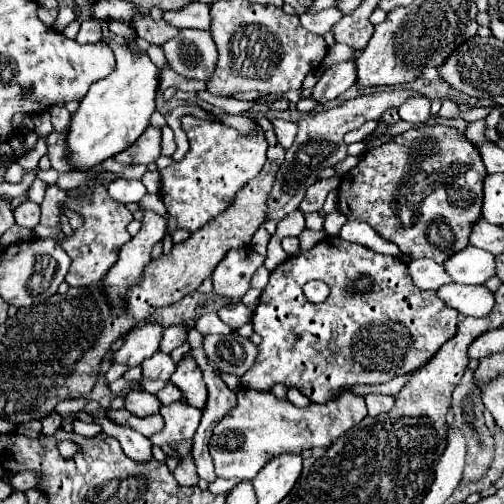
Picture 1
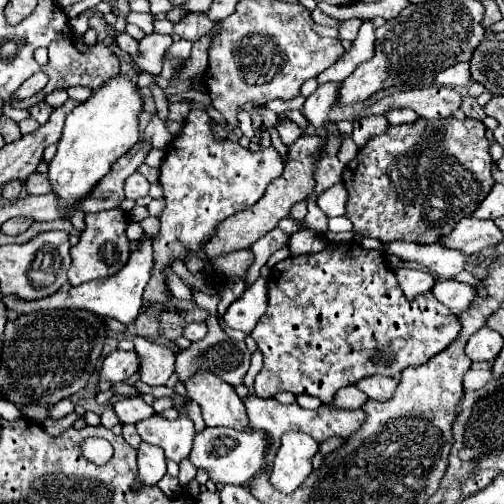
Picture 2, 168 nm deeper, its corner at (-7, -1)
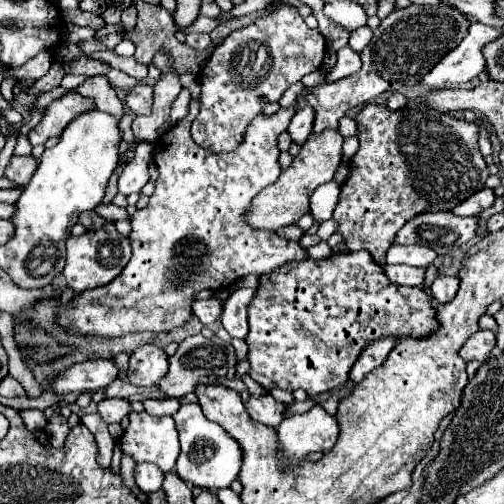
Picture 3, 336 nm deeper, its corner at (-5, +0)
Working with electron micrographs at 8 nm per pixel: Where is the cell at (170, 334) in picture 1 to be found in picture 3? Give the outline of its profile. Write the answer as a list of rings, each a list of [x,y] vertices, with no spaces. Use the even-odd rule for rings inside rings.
[[[208,298],[208,300],[196,300],[194,302],[194,314],[200,318],[204,326],[216,322],[222,314],[222,300],[220,298]]]

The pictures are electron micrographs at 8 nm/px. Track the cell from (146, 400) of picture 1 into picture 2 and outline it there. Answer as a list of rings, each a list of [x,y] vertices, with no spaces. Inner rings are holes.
[[[136,395],[132,399],[126,397],[126,399],[118,401],[118,403],[114,403],[112,407],[114,407],[120,423],[138,423],[138,421],[144,421],[144,419],[154,415],[152,407],[140,395]]]

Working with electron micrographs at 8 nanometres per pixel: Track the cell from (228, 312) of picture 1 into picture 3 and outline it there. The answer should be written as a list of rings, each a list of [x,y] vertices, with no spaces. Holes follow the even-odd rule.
[[[238,288],[224,302],[224,312],[222,312],[220,322],[232,338],[246,338],[246,334],[248,334],[248,304],[252,298],[254,298],[252,288]]]

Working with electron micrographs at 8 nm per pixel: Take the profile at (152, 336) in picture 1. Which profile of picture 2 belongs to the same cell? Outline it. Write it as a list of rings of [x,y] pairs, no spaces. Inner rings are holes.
[[[116,349],[104,359],[100,379],[112,381],[112,383],[124,381],[124,379],[132,377],[138,371],[138,365],[140,365],[140,357],[134,351]]]

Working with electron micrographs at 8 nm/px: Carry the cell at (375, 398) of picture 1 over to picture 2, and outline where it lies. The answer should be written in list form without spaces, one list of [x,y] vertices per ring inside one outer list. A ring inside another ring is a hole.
[[[364,377],[360,383],[356,383],[358,389],[362,389],[370,399],[380,399],[380,403],[384,403],[384,399],[392,397],[392,391],[396,389],[396,381],[392,377]]]

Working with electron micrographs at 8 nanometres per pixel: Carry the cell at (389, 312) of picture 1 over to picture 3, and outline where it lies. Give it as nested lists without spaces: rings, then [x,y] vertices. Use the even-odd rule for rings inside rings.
[[[366,250],[332,254],[326,260],[290,262],[278,270],[272,270],[270,274],[260,276],[260,286],[254,294],[254,302],[250,302],[248,324],[248,374],[266,390],[280,388],[294,392],[304,388],[308,396],[316,396],[320,392],[342,386],[348,380],[350,368],[358,360],[358,354],[370,342],[390,334],[398,338],[424,338],[438,328],[432,298],[428,298],[422,288],[394,286]]]

